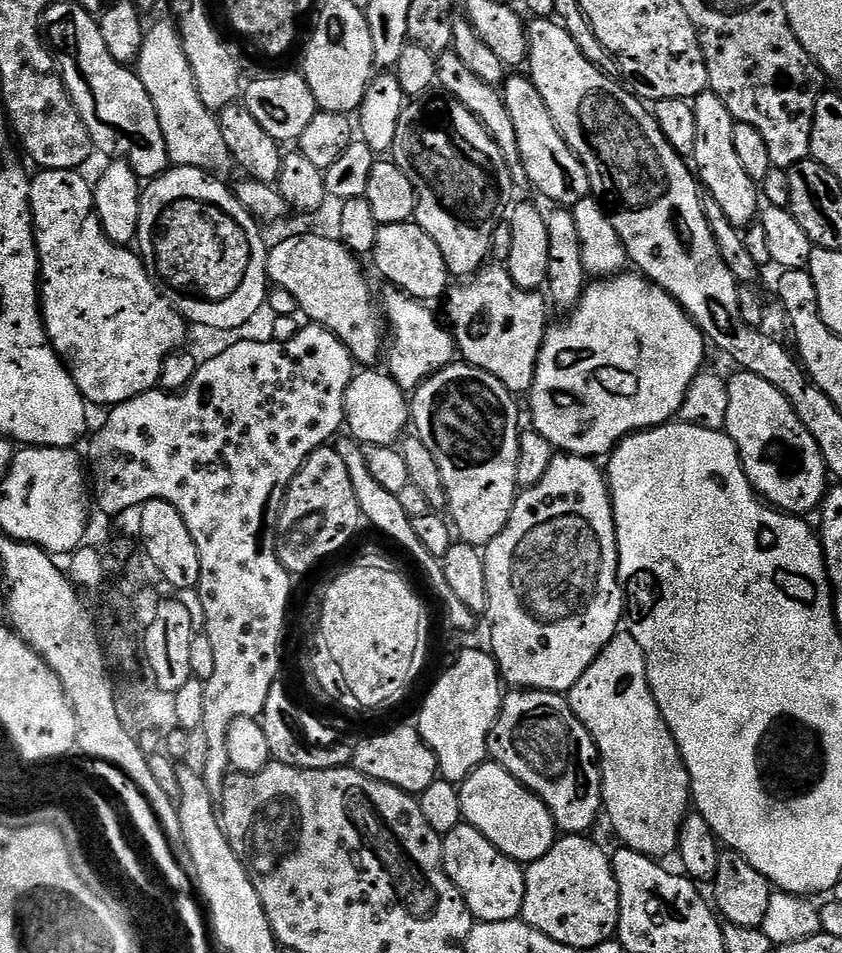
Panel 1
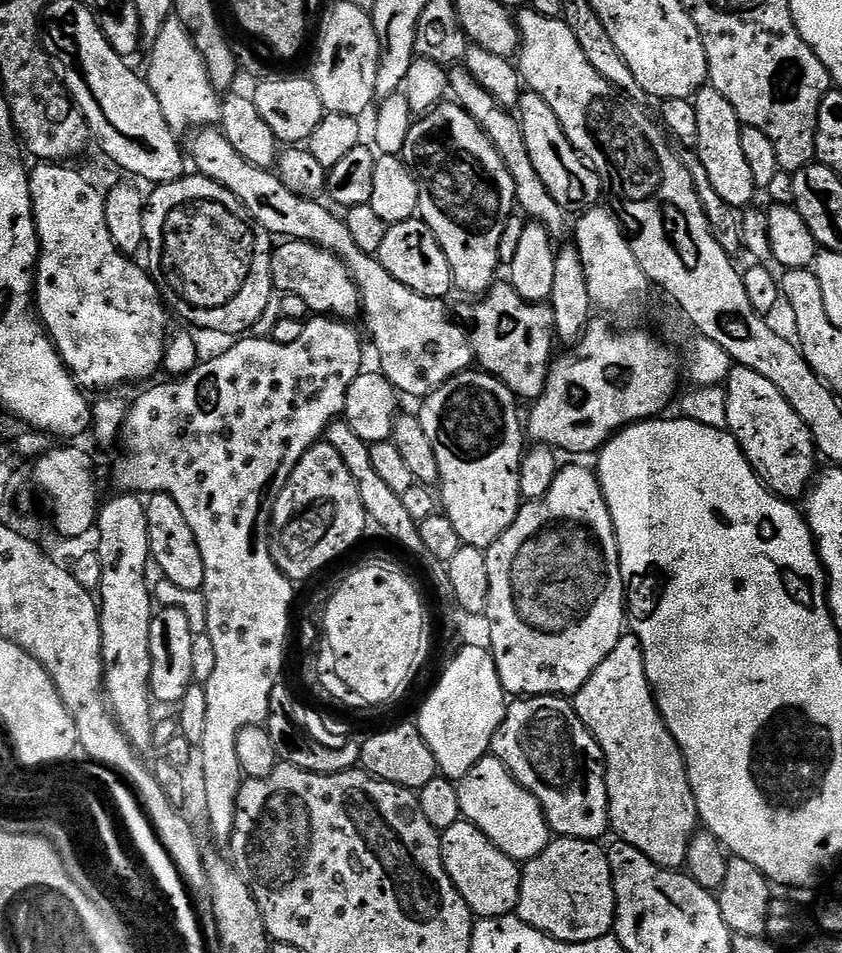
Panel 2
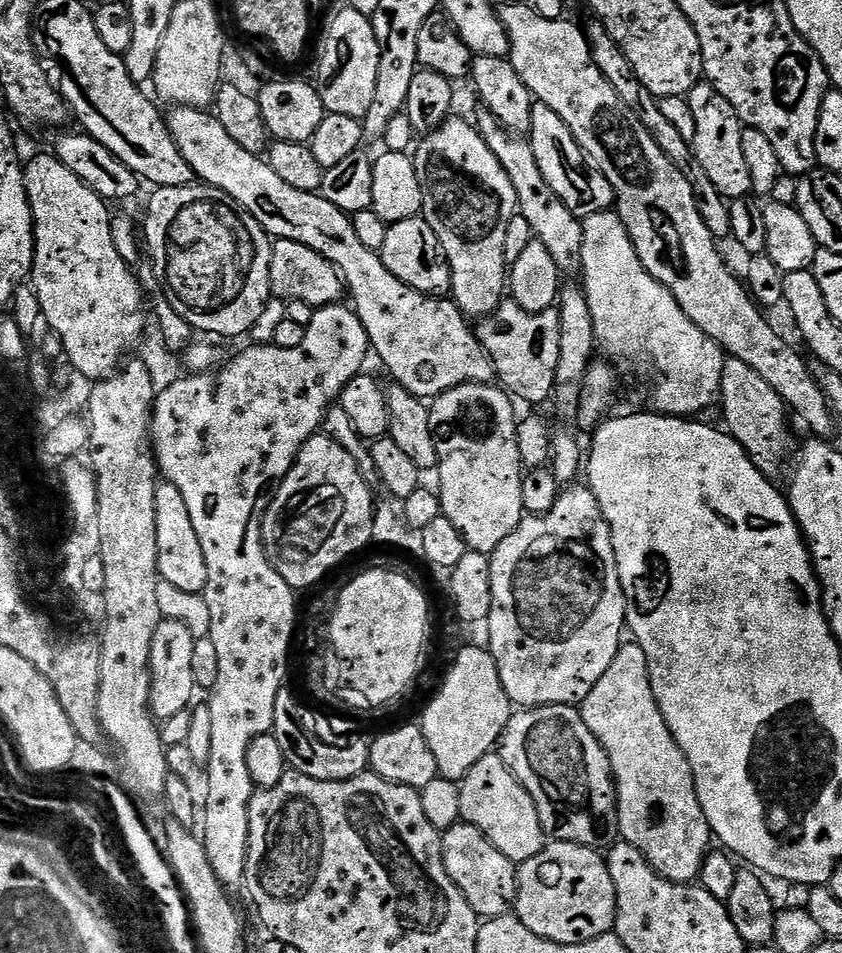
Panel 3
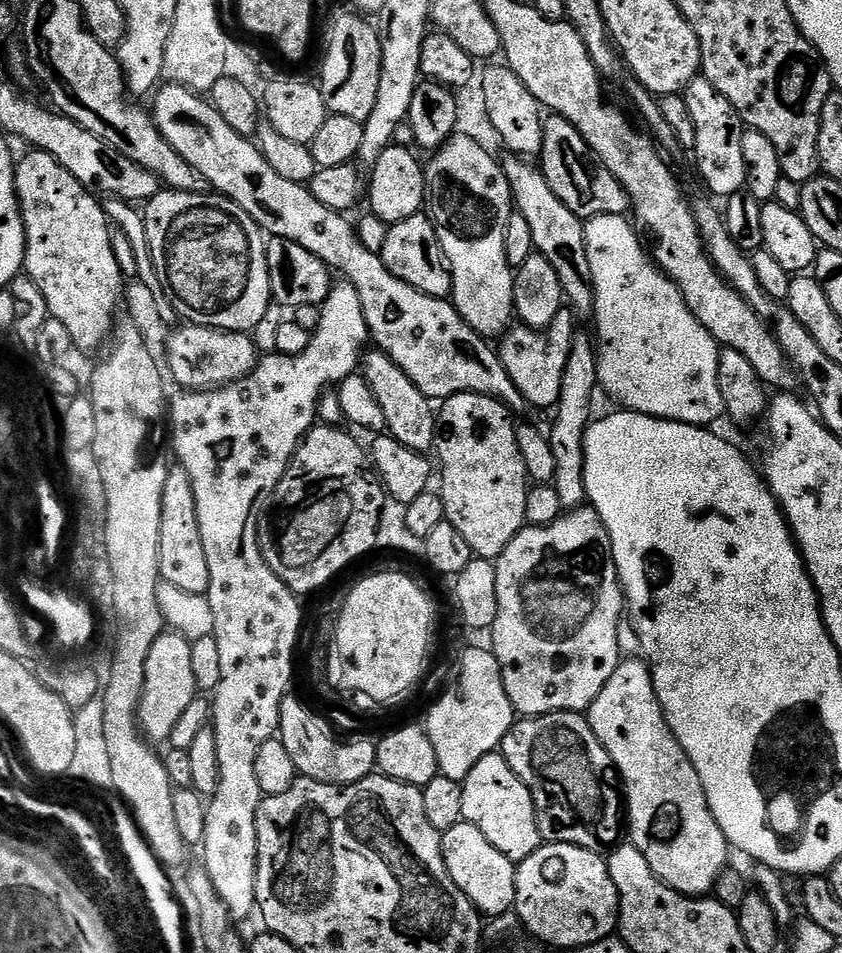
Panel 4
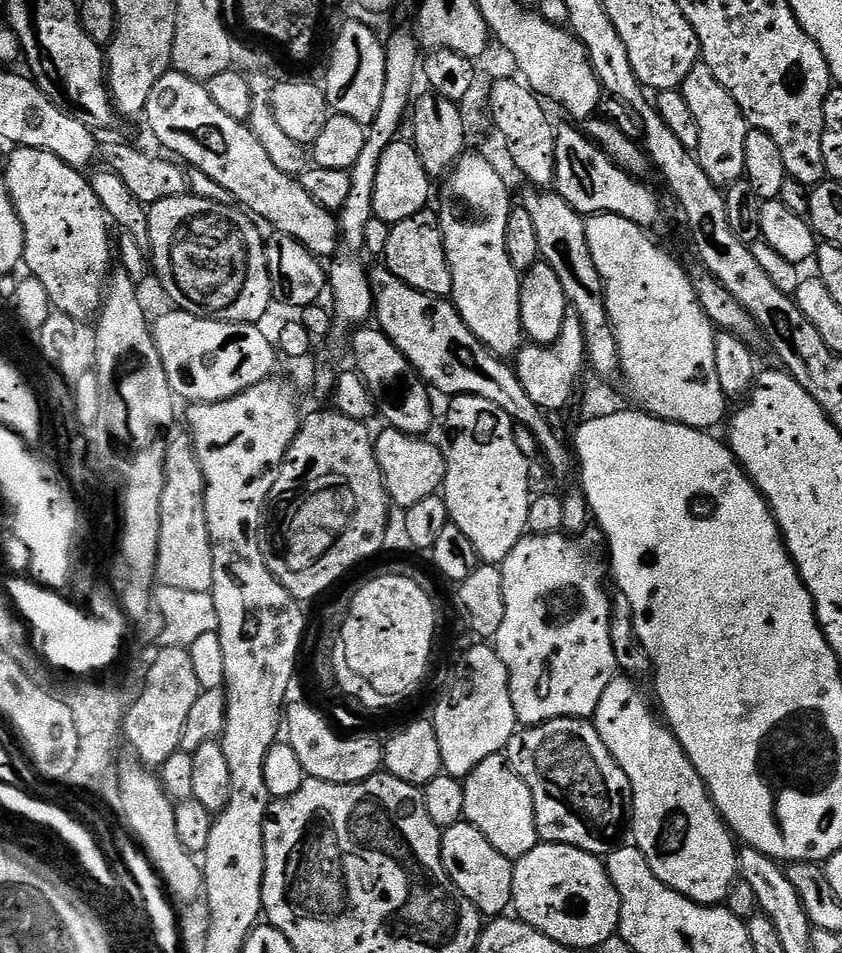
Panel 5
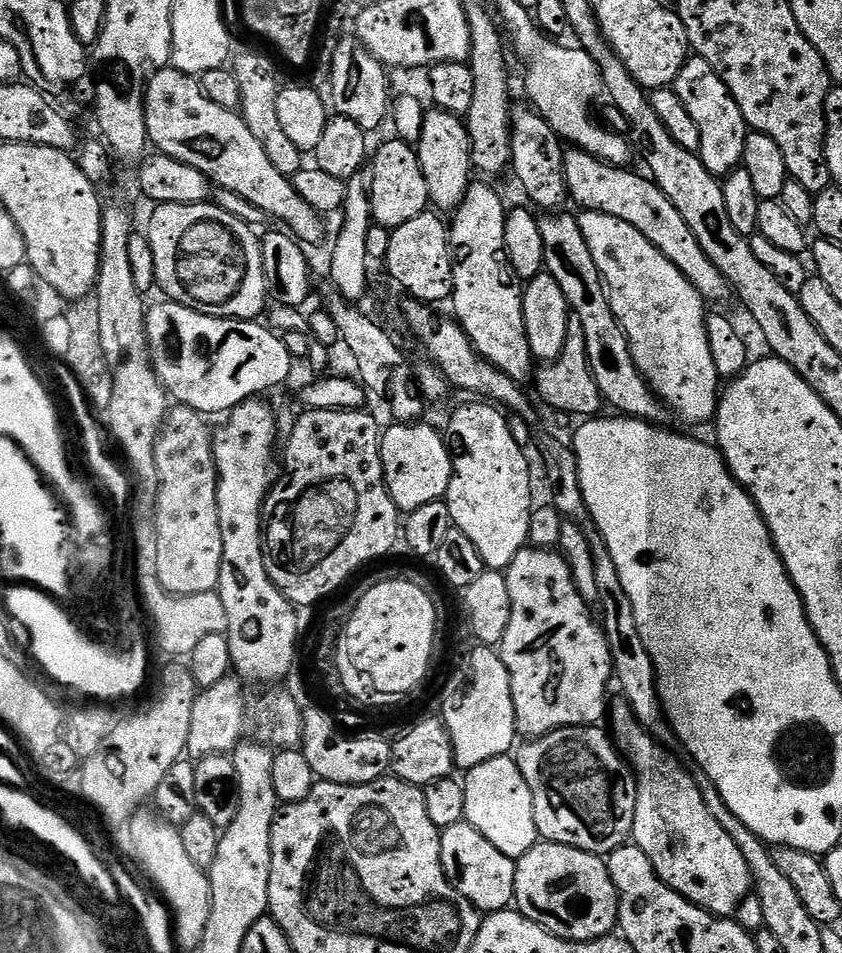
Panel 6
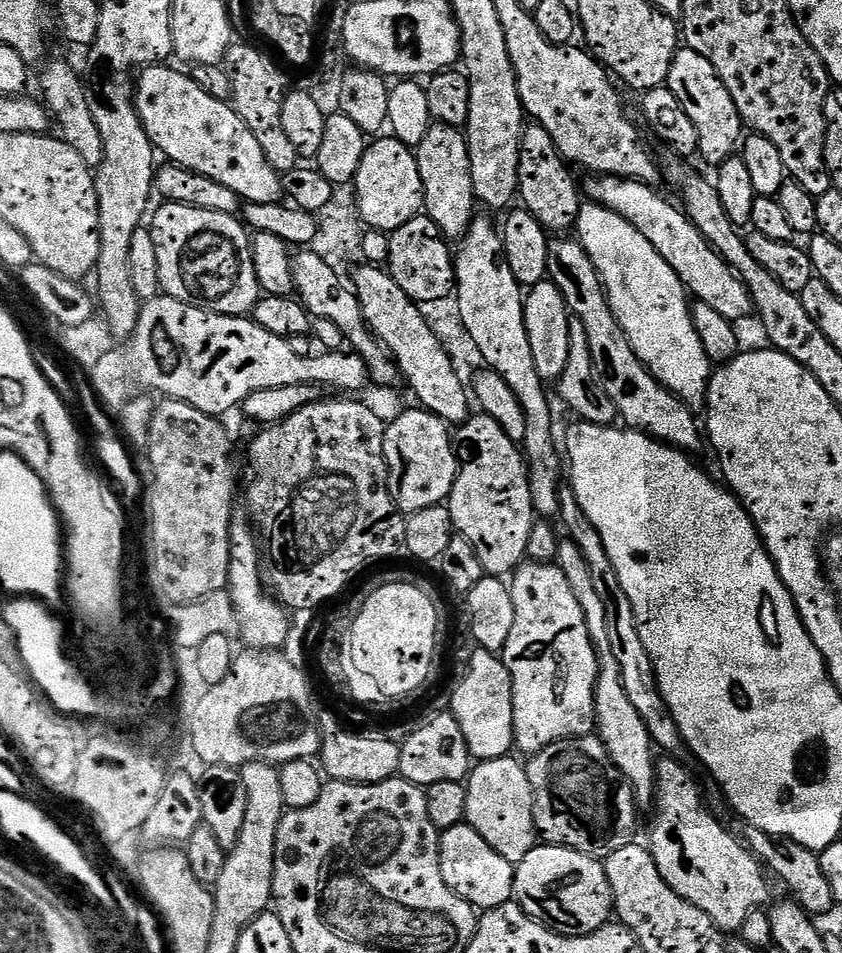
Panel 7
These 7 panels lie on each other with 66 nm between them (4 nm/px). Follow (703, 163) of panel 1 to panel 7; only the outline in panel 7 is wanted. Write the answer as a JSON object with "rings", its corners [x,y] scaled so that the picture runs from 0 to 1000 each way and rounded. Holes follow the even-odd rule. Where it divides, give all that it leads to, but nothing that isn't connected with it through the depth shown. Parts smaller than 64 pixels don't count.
{"rings":[[[812,48],[804,54],[796,69],[791,91],[800,99],[800,103],[805,103],[805,107],[810,107],[810,115],[819,120],[819,128],[829,132],[830,163],[837,164],[847,174],[854,174],[867,167],[880,154],[879,137],[885,137],[886,131],[879,125],[876,111],[872,111],[872,103],[867,103],[867,94],[862,94],[853,82],[853,73],[848,73],[848,69],[843,69],[834,57]]]}

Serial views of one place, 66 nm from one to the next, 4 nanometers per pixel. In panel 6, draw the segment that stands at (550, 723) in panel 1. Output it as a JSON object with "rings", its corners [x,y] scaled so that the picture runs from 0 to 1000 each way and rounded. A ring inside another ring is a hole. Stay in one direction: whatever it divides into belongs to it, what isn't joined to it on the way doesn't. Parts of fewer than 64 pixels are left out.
{"rings":[[[713,762],[664,764],[647,772],[624,775],[622,782],[616,782],[618,790],[615,785],[610,796],[615,808],[620,808],[620,816],[625,816],[625,825],[629,825],[629,833],[634,837],[638,874],[652,886],[677,888],[721,900],[726,894],[751,881],[758,820],[745,801],[736,802],[738,790],[728,773],[715,765]]]}

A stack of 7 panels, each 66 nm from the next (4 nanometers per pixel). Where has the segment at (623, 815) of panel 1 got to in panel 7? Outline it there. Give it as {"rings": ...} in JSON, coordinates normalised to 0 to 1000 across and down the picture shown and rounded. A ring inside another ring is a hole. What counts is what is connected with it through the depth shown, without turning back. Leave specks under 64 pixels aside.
{"rings":[[[789,795],[780,801],[778,852],[772,893],[781,915],[791,921],[791,930],[815,946],[829,951],[861,979],[878,979],[881,967],[918,943],[912,933],[913,920],[903,903],[850,860],[837,844],[828,815],[805,797]]]}

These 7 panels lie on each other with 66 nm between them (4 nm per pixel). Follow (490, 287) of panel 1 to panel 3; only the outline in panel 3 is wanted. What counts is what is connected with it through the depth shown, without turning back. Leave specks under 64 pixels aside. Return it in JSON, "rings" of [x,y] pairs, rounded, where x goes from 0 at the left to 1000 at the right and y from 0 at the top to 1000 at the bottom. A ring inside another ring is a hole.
{"rings":[[[603,313],[589,322],[589,326],[574,340],[575,348],[571,347],[569,354],[589,382],[593,402],[614,421],[646,424],[651,420],[652,423],[660,410],[663,367],[667,364],[664,322],[657,321],[646,327],[626,327]]]}

